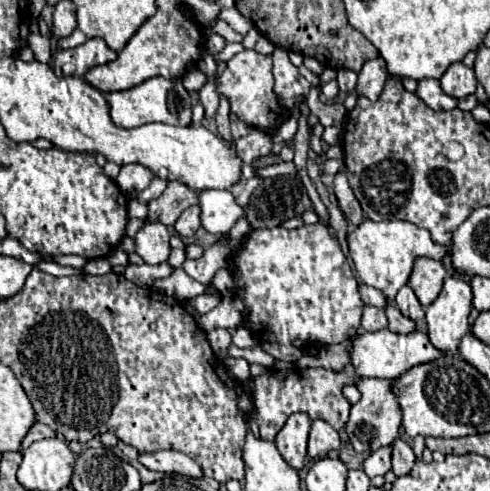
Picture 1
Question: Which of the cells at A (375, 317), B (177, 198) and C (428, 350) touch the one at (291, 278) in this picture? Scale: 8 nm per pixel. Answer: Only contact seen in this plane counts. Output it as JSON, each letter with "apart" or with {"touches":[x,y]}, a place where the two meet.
{"A":{"touches":[361,318]},"B":"apart","C":{"touches":[353,334]}}

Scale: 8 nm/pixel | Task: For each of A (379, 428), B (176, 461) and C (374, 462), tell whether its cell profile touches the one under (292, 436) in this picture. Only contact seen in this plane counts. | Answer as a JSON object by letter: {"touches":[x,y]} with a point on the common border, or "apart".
{"A":"apart","B":"apart","C":"apart"}

